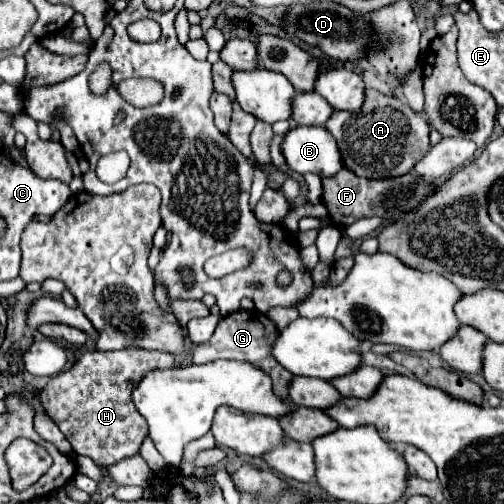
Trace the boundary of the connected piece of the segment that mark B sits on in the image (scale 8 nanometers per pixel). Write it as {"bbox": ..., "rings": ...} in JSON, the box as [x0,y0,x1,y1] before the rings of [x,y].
{"bbox":[282,128,342,176],"rings":[[[290,128],[282,140],[282,156],[286,164],[298,174],[334,176],[342,170],[342,158],[336,140],[326,128]]]}

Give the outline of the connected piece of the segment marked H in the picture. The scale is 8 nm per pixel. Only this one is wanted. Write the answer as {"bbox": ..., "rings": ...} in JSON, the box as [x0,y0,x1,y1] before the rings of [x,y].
{"bbox":[40,348,174,466],"rings":[[[122,348],[114,352],[84,352],[82,358],[66,372],[54,376],[40,392],[46,414],[68,438],[76,454],[92,458],[98,466],[114,464],[126,456],[138,454],[142,438],[148,434],[146,420],[134,408],[130,392],[136,382],[154,368],[174,366],[168,352],[146,348]]]}

